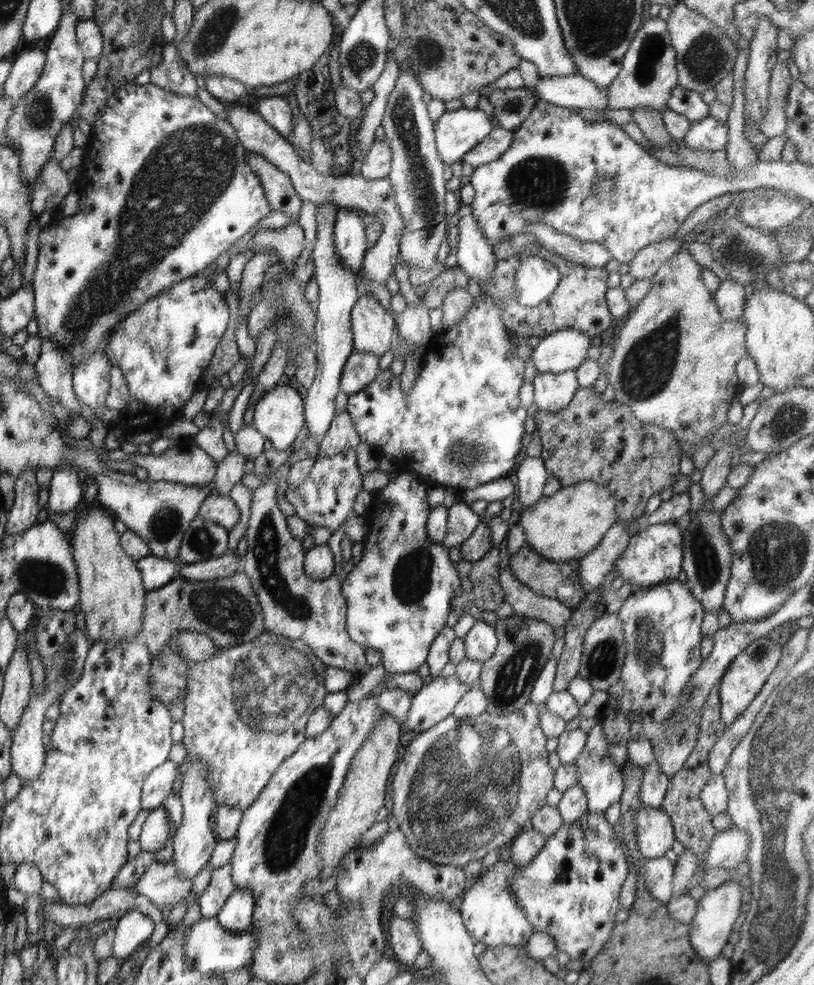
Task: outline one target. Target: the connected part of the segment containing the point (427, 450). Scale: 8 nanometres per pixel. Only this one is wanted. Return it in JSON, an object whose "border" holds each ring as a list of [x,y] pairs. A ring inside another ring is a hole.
{"border":[[[484,293],[473,299],[473,305],[470,310],[458,321],[453,327],[447,331],[443,330],[442,338],[440,338],[440,346],[428,344],[428,352],[432,352],[436,358],[424,359],[424,366],[415,378],[409,391],[405,391],[401,382],[401,376],[395,376],[390,369],[381,370],[378,376],[365,389],[360,392],[349,395],[347,413],[350,415],[354,428],[359,434],[363,446],[371,447],[380,455],[390,459],[392,465],[398,472],[408,472],[418,475],[421,480],[430,484],[440,485],[446,488],[463,492],[470,489],[478,488],[490,481],[499,480],[500,478],[509,476],[516,466],[516,456],[520,454],[522,447],[522,435],[526,433],[524,422],[526,420],[526,410],[520,404],[519,390],[524,382],[524,369],[526,362],[518,354],[511,353],[511,348],[516,345],[514,341],[515,335],[506,331],[502,320],[503,306],[500,301],[488,296]]]}

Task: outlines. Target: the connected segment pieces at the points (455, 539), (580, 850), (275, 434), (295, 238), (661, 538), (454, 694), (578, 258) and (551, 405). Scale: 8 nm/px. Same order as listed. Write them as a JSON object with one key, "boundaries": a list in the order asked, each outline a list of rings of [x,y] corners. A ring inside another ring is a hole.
{"boundaries":[[[[458,502],[447,510],[448,531],[442,542],[448,550],[461,545],[482,523],[480,516],[466,503]]],[[[586,812],[577,822],[566,822],[558,828],[552,836],[547,837],[542,850],[539,850],[538,854],[526,864],[525,867],[520,867],[513,874],[513,877],[509,880],[509,888],[511,888],[511,892],[513,892],[515,898],[517,898],[517,902],[519,902],[519,905],[526,913],[530,925],[532,925],[532,933],[544,932],[552,936],[552,939],[556,942],[557,951],[565,952],[572,961],[579,960],[589,963],[601,952],[606,941],[610,939],[612,929],[614,929],[616,925],[614,922],[616,912],[622,908],[618,898],[620,890],[622,890],[622,884],[624,884],[624,880],[626,880],[626,876],[628,876],[628,869],[628,863],[626,863],[626,857],[622,851],[621,841],[618,839],[614,827],[611,827],[610,824],[606,822],[604,814]]],[[[282,381],[276,387],[261,396],[254,406],[253,427],[266,439],[270,440],[276,450],[292,448],[296,436],[305,425],[304,399],[301,393],[290,386],[288,381]]],[[[292,222],[279,229],[251,233],[251,238],[258,247],[274,249],[281,261],[290,267],[294,266],[306,244],[303,229],[298,222]]],[[[676,523],[654,524],[637,532],[628,548],[616,560],[617,576],[622,576],[624,582],[633,584],[635,588],[648,588],[662,581],[676,581],[682,572],[683,533]]],[[[456,675],[433,678],[414,694],[404,731],[420,734],[453,714],[460,699],[471,690]]],[[[541,222],[526,224],[522,233],[535,236],[545,250],[571,260],[574,264],[592,268],[605,267],[612,259],[612,254],[602,244],[575,239]]],[[[574,370],[560,374],[538,373],[533,379],[534,402],[540,411],[558,412],[566,408],[579,389]]]]}

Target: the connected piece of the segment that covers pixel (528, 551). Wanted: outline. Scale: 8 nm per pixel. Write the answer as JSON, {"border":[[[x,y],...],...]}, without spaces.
{"border":[[[527,545],[511,554],[509,567],[517,580],[538,596],[558,601],[558,587],[569,583],[574,586],[580,584],[578,560],[554,562]]]}

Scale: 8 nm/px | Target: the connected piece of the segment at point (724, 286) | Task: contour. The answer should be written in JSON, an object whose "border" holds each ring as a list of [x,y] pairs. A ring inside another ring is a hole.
{"border":[[[730,279],[723,280],[718,290],[713,292],[713,300],[717,304],[720,314],[726,320],[742,319],[748,291],[749,288]]]}

